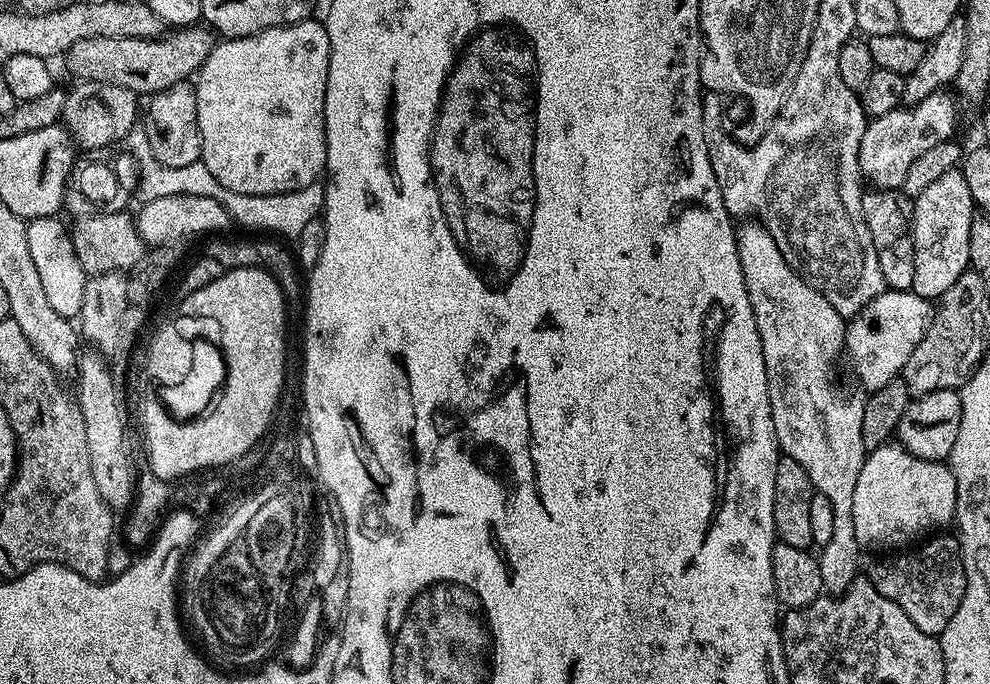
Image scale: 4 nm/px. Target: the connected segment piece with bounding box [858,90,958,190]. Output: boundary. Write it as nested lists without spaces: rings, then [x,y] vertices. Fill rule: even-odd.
[[[941,90],[930,94],[930,98],[922,98],[922,102],[901,106],[890,114],[869,119],[858,146],[861,177],[865,181],[873,180],[871,183],[877,188],[903,189],[906,173],[914,163],[914,158],[930,150],[930,146],[946,142],[957,135],[956,104],[957,97],[951,91]]]

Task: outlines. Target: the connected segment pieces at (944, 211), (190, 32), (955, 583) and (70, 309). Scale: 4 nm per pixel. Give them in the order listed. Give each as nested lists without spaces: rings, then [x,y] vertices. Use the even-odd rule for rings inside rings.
[[[953,170],[930,182],[922,194],[912,200],[912,241],[914,242],[914,282],[911,292],[923,300],[935,301],[970,265],[970,226],[974,205],[970,186],[963,171]]]
[[[204,26],[177,28],[155,40],[142,38],[82,38],[82,42],[74,42],[70,50],[64,53],[62,63],[68,67],[73,81],[89,80],[90,82],[106,82],[114,86],[122,86],[137,94],[155,94],[175,84],[191,81],[199,73],[214,47],[213,33]]]
[[[936,534],[928,538],[933,540],[925,539],[920,542],[925,544],[917,543],[903,550],[881,555],[884,556],[881,560],[874,561],[866,569],[867,578],[874,590],[878,590],[878,594],[902,606],[902,610],[906,610],[910,622],[914,622],[918,630],[935,637],[939,637],[940,633],[946,630],[946,622],[954,618],[968,585],[964,573],[964,558],[960,555],[959,539],[952,534],[940,535],[944,534]]]
[[[56,216],[29,220],[27,225],[26,243],[30,246],[30,259],[38,269],[38,279],[42,282],[50,307],[58,310],[58,314],[63,316],[79,317],[89,275],[82,270],[82,262],[78,262],[78,254],[74,254],[74,242],[69,225],[67,223],[64,225]]]

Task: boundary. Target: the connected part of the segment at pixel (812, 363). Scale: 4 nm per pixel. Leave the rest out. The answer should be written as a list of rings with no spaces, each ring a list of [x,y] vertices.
[[[744,222],[736,228],[738,258],[742,262],[742,274],[746,278],[746,290],[750,306],[754,310],[758,324],[758,334],[762,341],[763,362],[766,364],[767,393],[770,397],[771,417],[774,423],[775,438],[781,453],[798,462],[812,479],[815,491],[830,498],[834,509],[834,534],[830,542],[819,549],[818,559],[822,570],[824,592],[839,594],[854,582],[858,575],[862,549],[854,534],[854,486],[864,465],[866,449],[862,442],[862,413],[864,403],[852,396],[836,376],[836,360],[841,359],[844,349],[845,317],[838,314],[826,298],[814,286],[806,283],[796,269],[790,267],[787,258],[778,250],[774,238],[759,222]]]

